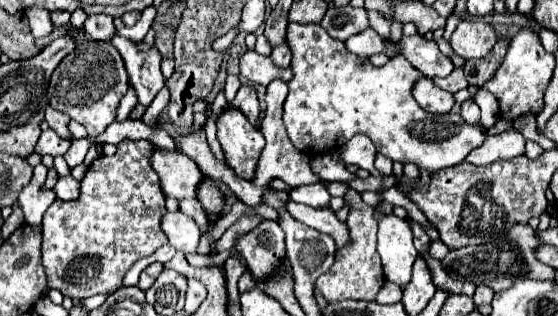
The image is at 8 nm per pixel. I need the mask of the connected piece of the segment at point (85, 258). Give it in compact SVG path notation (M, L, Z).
M123 140L113 156L99 156L85 172L81 180L81 194L77 200L55 200L43 216L43 266L47 268L51 288L63 292L73 300L81 300L93 294L111 294L123 286L125 274L131 266L151 256L159 246L167 244L167 236L161 230L161 220L167 214L165 194L159 184L159 176L151 166L151 156L157 150L149 140Z

